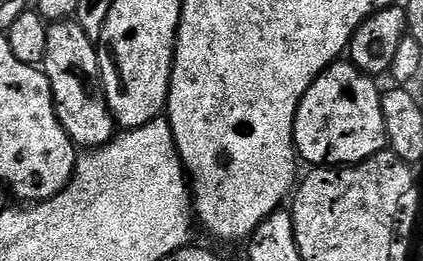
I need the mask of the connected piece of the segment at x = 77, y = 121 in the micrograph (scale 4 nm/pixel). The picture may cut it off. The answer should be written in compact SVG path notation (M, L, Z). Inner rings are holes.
M74 18L53 21L46 33L48 46L44 71L52 90L58 121L79 149L99 148L114 139L116 125L106 101L106 92L102 88L102 71L98 65L95 41L88 38Z

